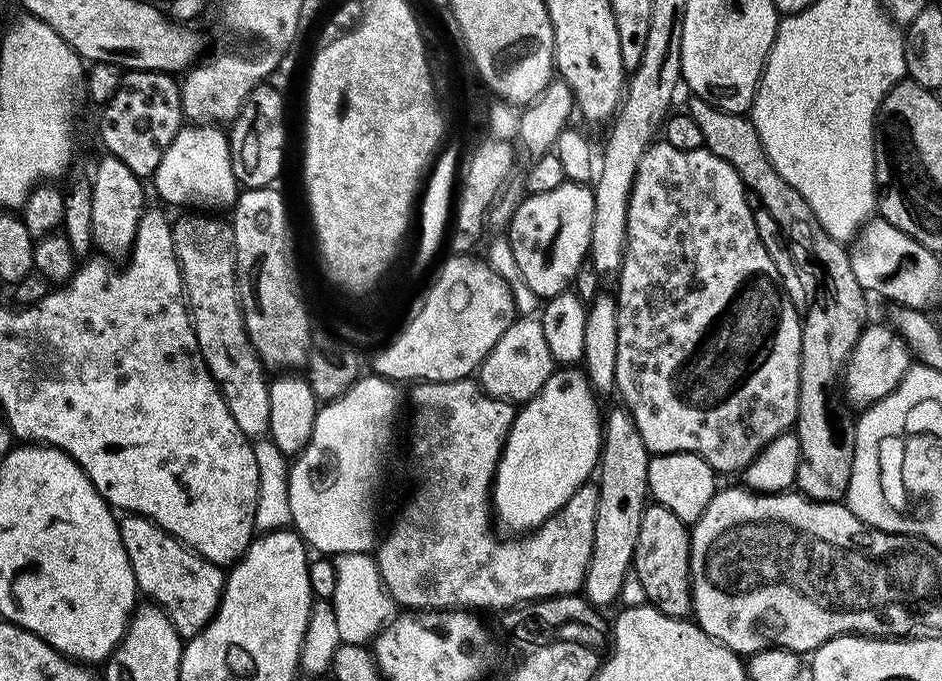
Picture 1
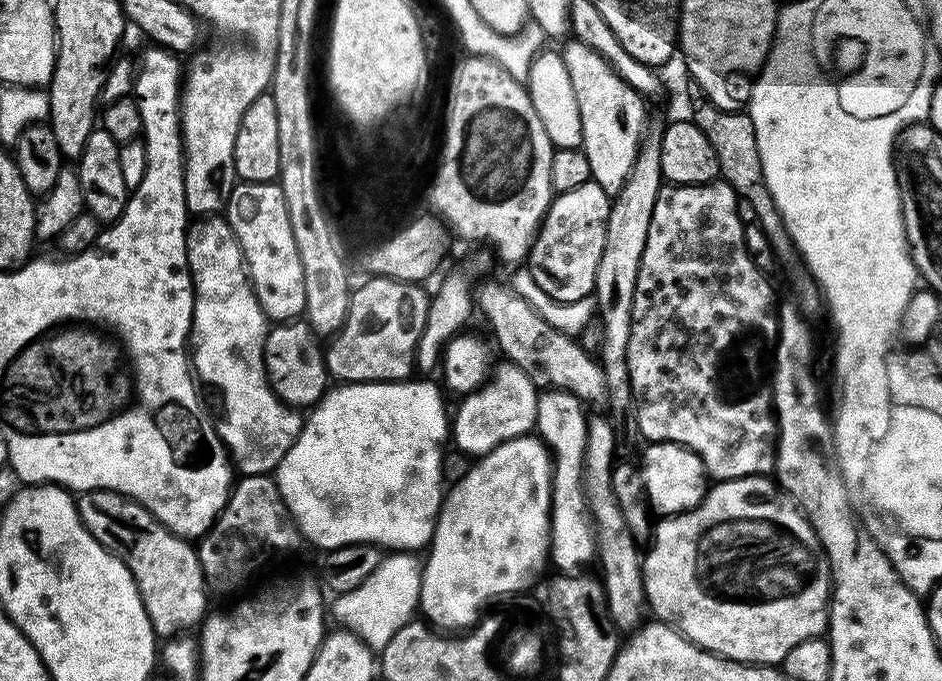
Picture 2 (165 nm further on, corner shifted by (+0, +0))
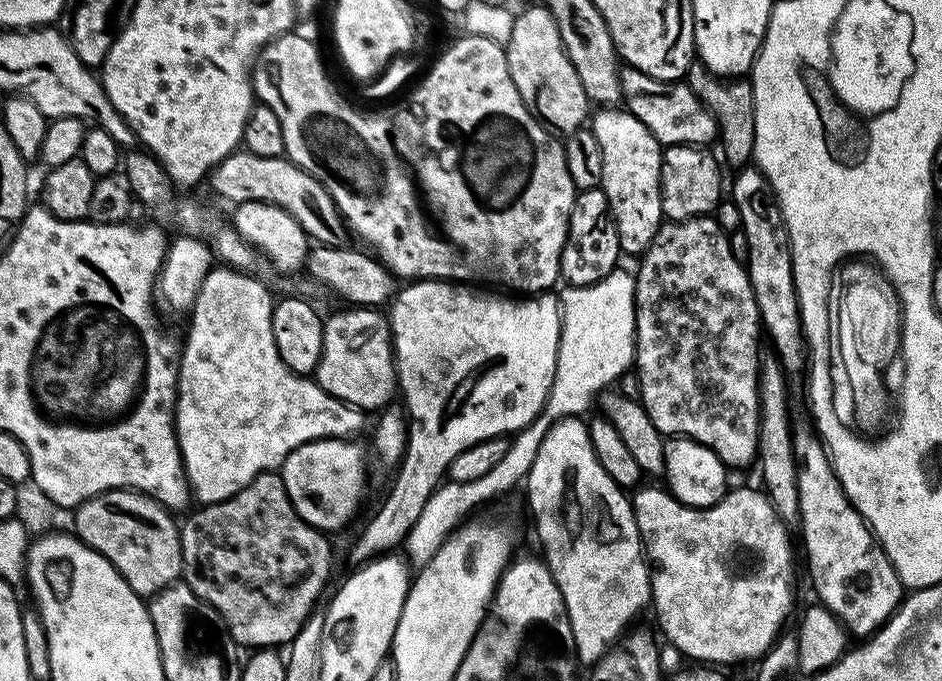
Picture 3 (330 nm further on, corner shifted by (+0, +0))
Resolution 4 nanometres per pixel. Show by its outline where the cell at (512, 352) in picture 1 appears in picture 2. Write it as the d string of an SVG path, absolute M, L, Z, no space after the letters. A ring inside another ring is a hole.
M511 362L503 363L475 392L467 393L456 414L453 413L450 424L453 443L469 457L484 456L502 442L529 435L535 429L539 389L524 369Z

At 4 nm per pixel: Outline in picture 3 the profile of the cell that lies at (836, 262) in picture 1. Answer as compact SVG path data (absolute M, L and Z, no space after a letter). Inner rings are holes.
M694 62L688 68L686 82L716 120L718 145L720 144L719 151L722 153L723 163L727 167L729 164L732 170L745 167L754 156L754 114L756 111L751 79L719 76L710 71L706 65Z

